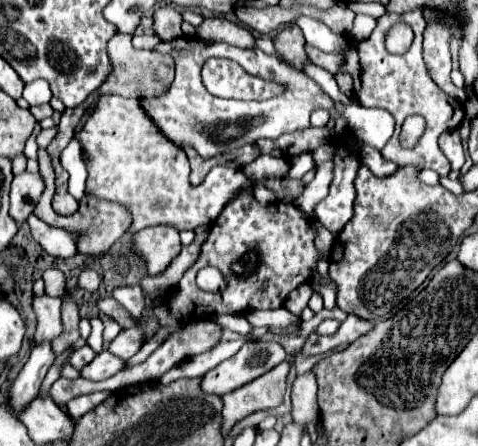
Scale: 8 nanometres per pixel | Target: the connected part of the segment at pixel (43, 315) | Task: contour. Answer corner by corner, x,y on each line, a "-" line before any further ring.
33,295
31,305
37,315
35,343
53,341
61,333
61,297

